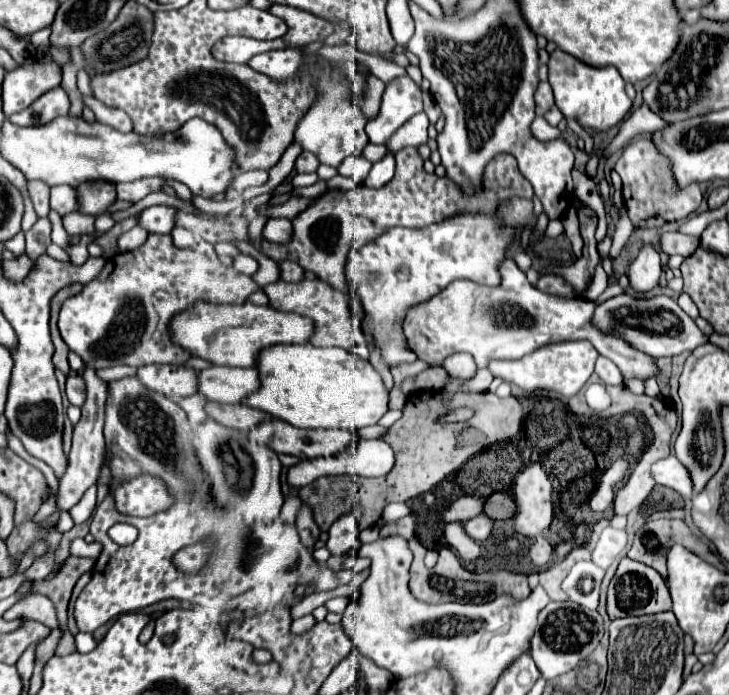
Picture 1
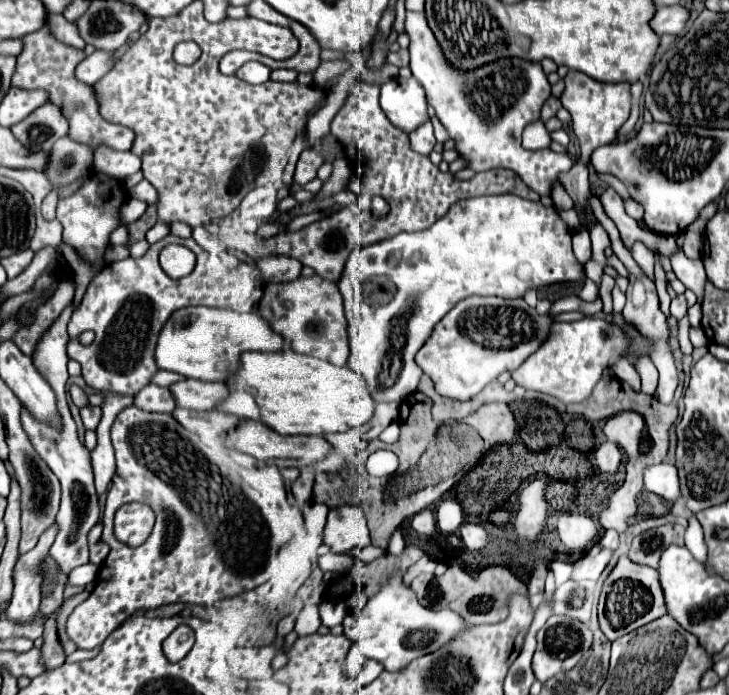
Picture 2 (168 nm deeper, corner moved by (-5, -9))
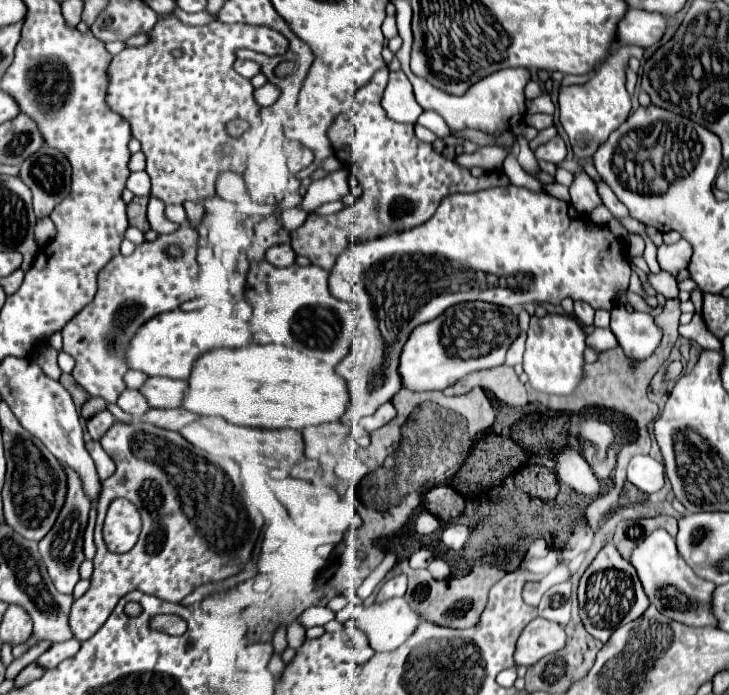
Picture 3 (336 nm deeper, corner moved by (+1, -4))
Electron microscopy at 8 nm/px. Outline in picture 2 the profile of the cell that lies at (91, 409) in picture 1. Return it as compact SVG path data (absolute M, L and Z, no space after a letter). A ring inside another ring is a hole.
M53 523L37 541L37 545L27 551L25 555L19 555L15 567L13 567L13 595L11 595L11 603L7 607L7 617L13 621L29 621L37 611L39 611L39 603L41 603L41 585L43 585L43 563L49 557L49 547L55 541L59 531L59 525Z

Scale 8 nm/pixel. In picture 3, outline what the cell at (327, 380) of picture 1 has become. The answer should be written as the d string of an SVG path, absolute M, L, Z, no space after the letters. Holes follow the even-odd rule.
M247 344L241 348L221 348L205 352L193 364L193 370L187 378L187 390L181 402L181 408L199 414L199 416L221 416L237 426L253 426L253 428L293 428L303 430L305 426L337 422L345 414L349 406L349 392L345 388L345 380L337 376L333 366L321 364L287 346L277 344Z

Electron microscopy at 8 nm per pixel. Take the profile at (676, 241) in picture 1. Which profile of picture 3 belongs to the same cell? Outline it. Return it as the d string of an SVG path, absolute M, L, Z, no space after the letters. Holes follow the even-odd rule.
M575 172L573 174L573 182L569 186L569 194L571 194L571 204L581 214L589 214L595 206L601 204L601 198L597 194L595 182L585 172Z

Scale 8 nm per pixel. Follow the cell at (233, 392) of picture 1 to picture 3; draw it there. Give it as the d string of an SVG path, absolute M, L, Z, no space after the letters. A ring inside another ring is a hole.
M147 378L139 388L145 396L149 408L177 408L181 404L181 396L185 392L183 380L165 380L165 378Z

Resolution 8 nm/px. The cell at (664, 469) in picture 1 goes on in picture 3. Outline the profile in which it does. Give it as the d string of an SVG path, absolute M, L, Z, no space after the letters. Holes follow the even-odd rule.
M635 456L627 466L627 480L641 492L653 494L663 488L663 464L653 460L651 456Z

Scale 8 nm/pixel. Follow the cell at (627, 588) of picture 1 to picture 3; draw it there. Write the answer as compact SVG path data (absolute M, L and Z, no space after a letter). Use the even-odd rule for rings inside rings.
M607 542L595 560L587 566L585 574L579 580L577 588L577 600L579 600L579 616L583 620L585 630L601 640L607 642L609 636L621 626L631 620L637 620L645 608L649 606L649 600L643 592L643 586L637 578L637 572L631 568L631 564L613 548L611 542Z

